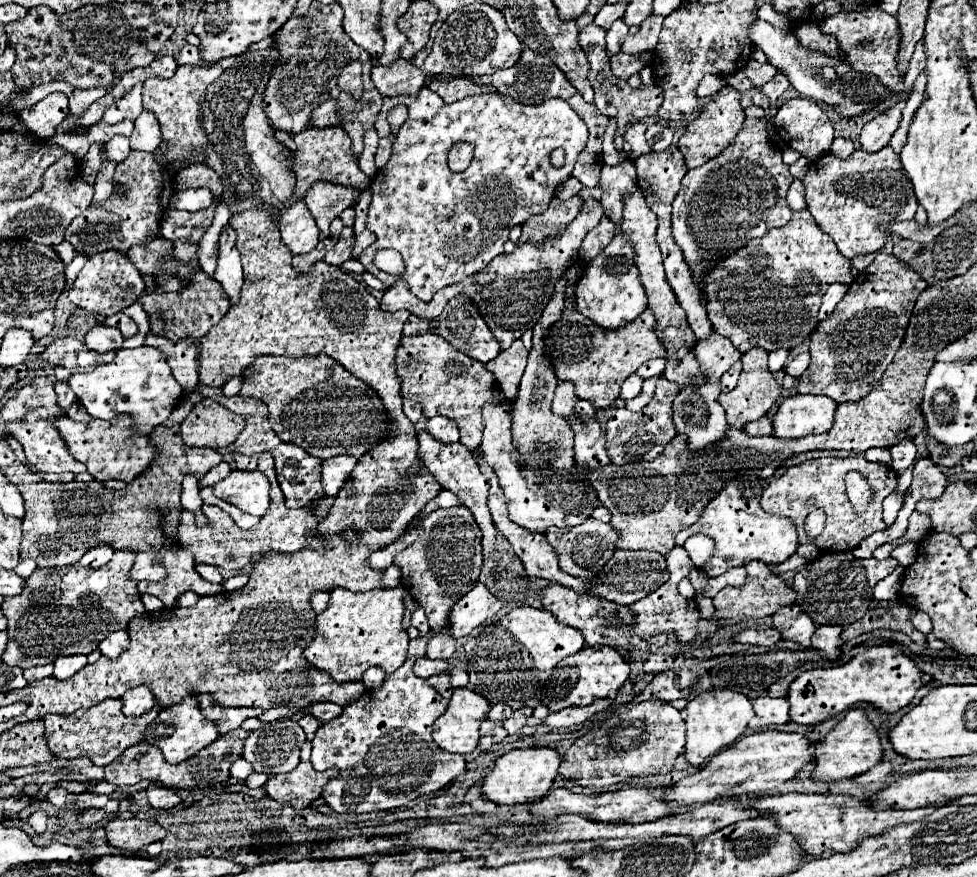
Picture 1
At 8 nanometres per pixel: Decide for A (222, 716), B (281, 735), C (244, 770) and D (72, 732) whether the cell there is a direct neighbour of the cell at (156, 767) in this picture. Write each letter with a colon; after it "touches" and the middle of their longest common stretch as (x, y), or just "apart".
A: touches (230, 731)
B: touches (243, 744)
C: touches (232, 763)
D: touches (123, 751)

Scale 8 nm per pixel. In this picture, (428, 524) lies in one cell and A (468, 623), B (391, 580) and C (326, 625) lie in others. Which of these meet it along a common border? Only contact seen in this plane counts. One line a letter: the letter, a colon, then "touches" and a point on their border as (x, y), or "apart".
A: touches (454, 603)
B: touches (400, 571)
C: touches (407, 647)

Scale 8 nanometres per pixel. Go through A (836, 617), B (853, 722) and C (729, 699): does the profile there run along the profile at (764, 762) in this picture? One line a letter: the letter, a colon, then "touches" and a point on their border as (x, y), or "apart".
A: apart
B: touches (812, 752)
C: touches (721, 751)

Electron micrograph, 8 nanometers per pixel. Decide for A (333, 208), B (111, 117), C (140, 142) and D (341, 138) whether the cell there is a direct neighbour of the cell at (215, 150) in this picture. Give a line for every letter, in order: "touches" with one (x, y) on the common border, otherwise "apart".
A: touches (312, 217)
B: touches (141, 97)
C: touches (157, 122)
D: touches (295, 178)

